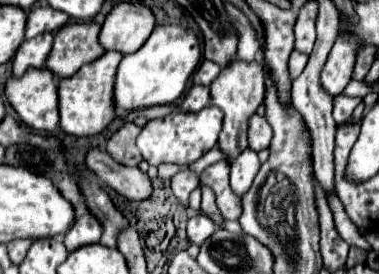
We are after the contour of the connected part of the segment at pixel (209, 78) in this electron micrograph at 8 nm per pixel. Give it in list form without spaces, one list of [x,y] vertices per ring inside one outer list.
[[[204,59],[202,63],[200,63],[200,67],[194,71],[194,83],[196,85],[210,85],[218,75],[220,75],[220,65],[216,65],[214,61],[208,61],[208,59]]]

